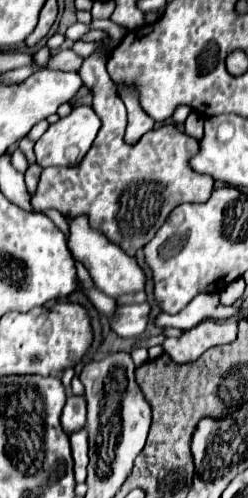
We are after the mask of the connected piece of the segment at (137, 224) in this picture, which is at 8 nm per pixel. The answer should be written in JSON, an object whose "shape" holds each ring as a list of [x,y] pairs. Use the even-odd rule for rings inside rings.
{"shape":[[[105,37],[101,41],[101,47],[95,49],[89,57],[85,57],[83,65],[79,69],[83,85],[93,95],[93,105],[91,107],[95,109],[95,113],[101,117],[101,123],[103,123],[101,129],[99,129],[99,135],[97,135],[93,147],[91,147],[91,151],[81,161],[81,165],[43,169],[41,181],[39,181],[37,191],[33,195],[33,207],[35,207],[35,211],[57,209],[59,213],[69,215],[69,217],[87,215],[91,227],[101,229],[105,233],[105,237],[111,239],[115,245],[119,245],[127,255],[135,255],[137,249],[145,247],[147,241],[151,241],[155,237],[159,227],[165,223],[165,219],[169,217],[169,213],[177,205],[207,201],[211,197],[211,191],[213,191],[213,179],[207,177],[207,175],[199,175],[199,173],[189,169],[189,159],[191,159],[191,155],[195,155],[195,151],[199,151],[199,141],[185,135],[183,131],[179,131],[173,123],[165,123],[165,125],[149,131],[149,135],[145,135],[133,147],[129,147],[123,141],[125,105],[123,105],[121,97],[117,95],[115,85],[109,79],[107,69],[105,69],[105,57],[107,57],[109,51],[111,51],[111,45],[109,45],[109,39]]]}

